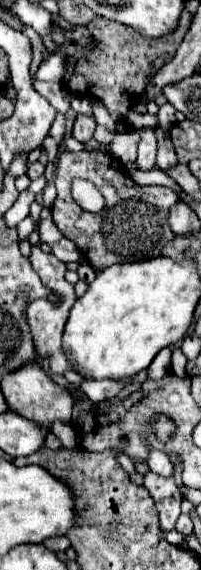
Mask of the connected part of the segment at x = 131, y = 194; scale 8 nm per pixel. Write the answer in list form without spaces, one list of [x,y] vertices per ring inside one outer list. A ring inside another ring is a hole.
[[[63,149],[55,167],[55,187],[57,199],[51,207],[53,221],[61,235],[71,239],[83,253],[83,259],[97,271],[115,263],[135,263],[161,257],[163,247],[175,237],[169,227],[169,211],[179,201],[177,193],[169,187],[133,183],[109,153],[73,153]],[[77,177],[91,181],[103,193],[105,207],[99,213],[89,213],[73,201],[71,181]]]

